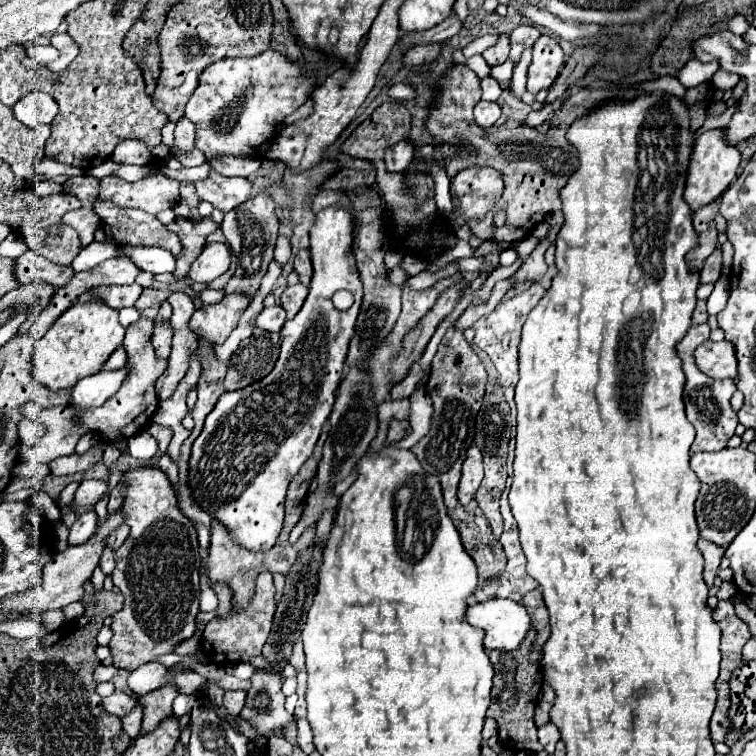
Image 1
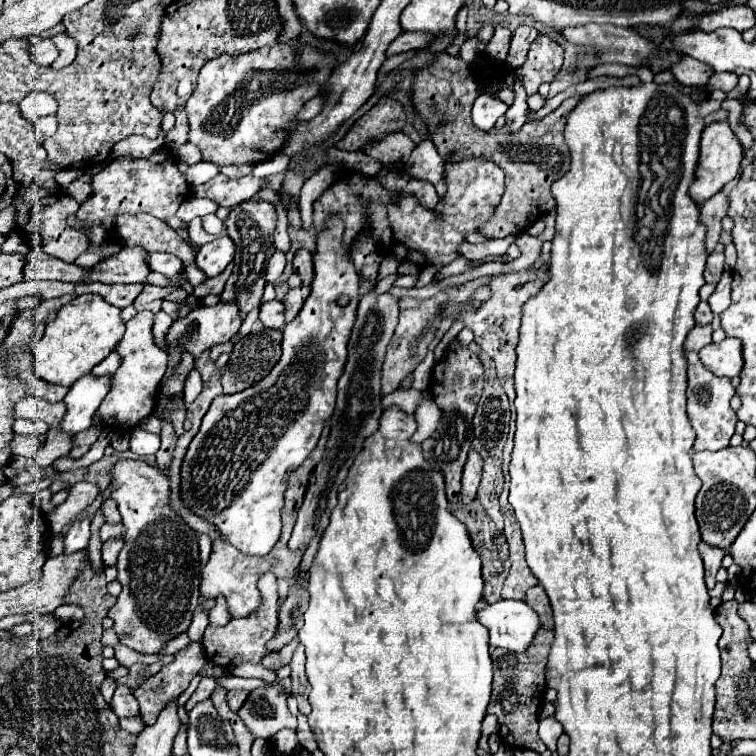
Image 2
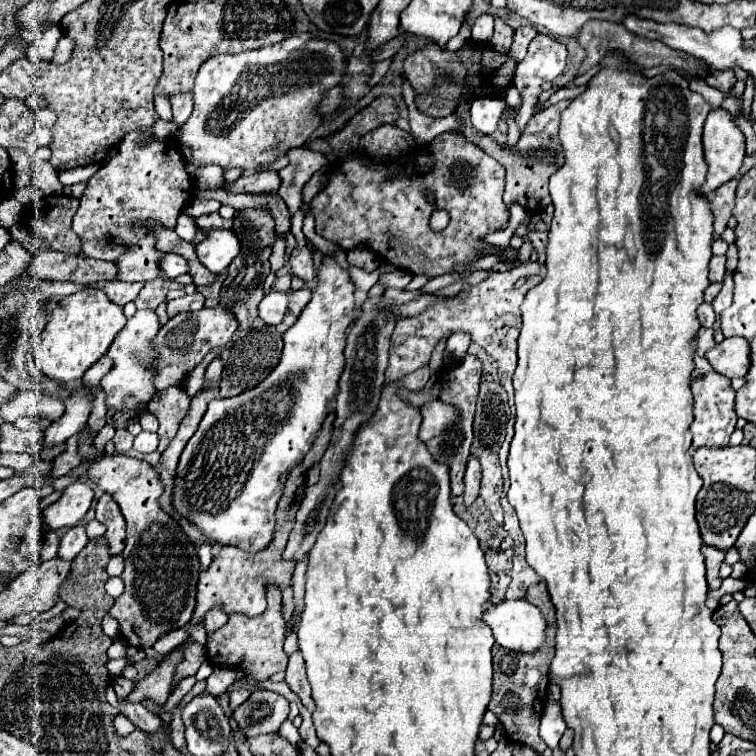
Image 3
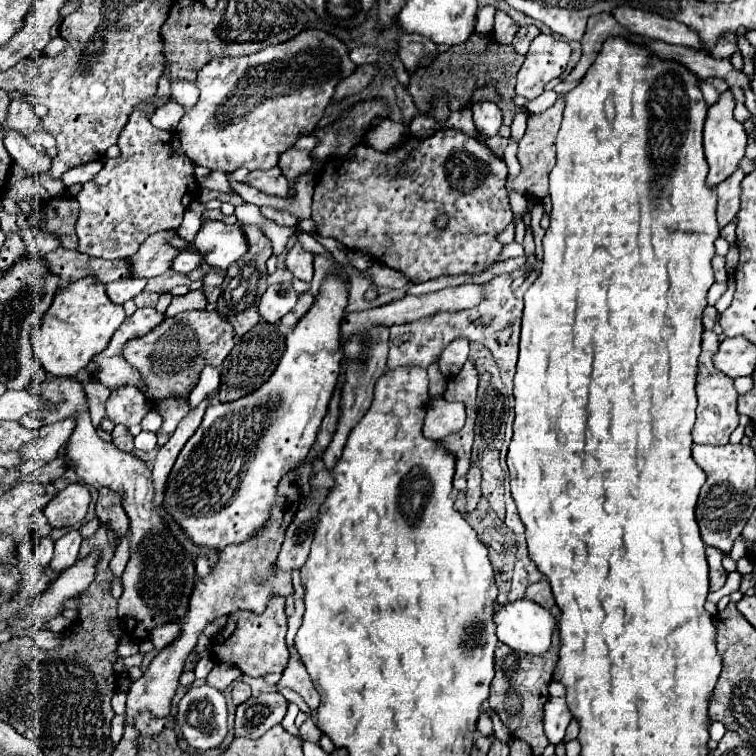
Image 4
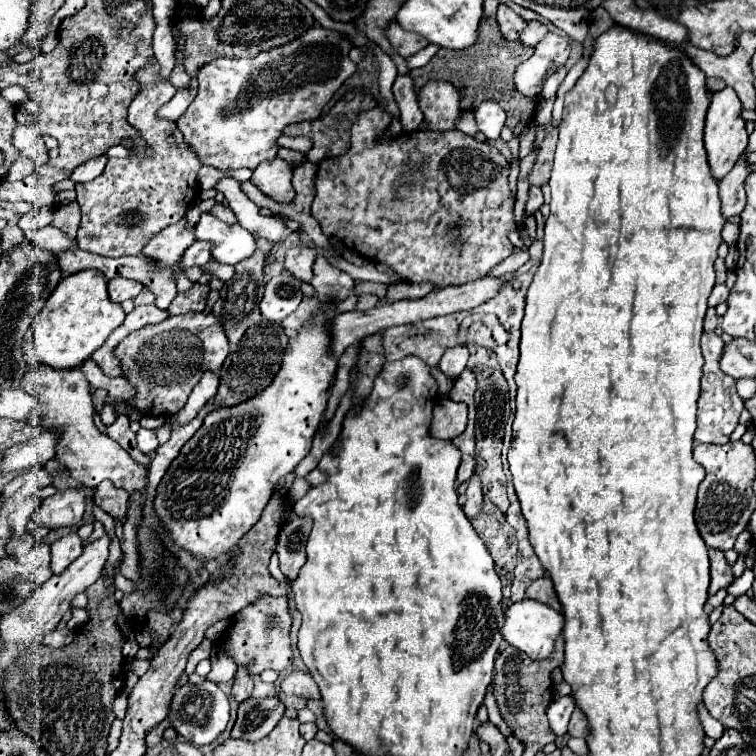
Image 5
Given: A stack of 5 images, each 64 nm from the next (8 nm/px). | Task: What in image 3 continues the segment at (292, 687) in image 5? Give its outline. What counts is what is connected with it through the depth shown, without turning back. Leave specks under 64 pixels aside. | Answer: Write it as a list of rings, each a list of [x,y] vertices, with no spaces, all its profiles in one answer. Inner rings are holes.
[[[294,652],[290,656],[290,662],[288,662],[288,668],[286,668],[286,678],[284,682],[300,696],[302,704],[314,712],[314,698],[312,698],[312,688],[310,688],[310,682],[306,678],[306,670],[304,670],[304,660],[302,660],[302,654],[300,652]]]

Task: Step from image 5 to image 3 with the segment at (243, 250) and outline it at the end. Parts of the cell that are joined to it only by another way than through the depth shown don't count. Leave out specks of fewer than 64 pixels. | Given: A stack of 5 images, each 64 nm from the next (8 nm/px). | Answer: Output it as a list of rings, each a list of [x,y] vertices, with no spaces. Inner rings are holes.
[[[218,228],[218,230],[206,232],[206,238],[200,244],[196,244],[196,252],[198,252],[200,262],[210,272],[220,274],[242,252],[242,246],[238,238],[234,238],[232,230]]]

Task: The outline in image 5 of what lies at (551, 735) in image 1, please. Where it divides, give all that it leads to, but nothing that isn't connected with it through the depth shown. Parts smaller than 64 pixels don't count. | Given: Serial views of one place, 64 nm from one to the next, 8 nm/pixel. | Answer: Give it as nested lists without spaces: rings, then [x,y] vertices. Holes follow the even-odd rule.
[[[572,694],[568,696],[556,696],[550,706],[548,706],[548,720],[550,720],[550,728],[556,736],[562,736],[566,732],[566,726],[568,726],[568,720],[572,716],[576,708],[576,700],[572,698]]]

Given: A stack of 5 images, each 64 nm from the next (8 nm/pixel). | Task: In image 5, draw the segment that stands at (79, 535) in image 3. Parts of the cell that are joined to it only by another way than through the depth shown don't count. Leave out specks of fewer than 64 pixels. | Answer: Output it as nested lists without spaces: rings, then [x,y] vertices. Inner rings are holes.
[[[68,534],[60,540],[56,540],[50,546],[50,550],[52,550],[50,568],[54,574],[60,574],[82,554],[82,540],[78,538],[78,534]]]

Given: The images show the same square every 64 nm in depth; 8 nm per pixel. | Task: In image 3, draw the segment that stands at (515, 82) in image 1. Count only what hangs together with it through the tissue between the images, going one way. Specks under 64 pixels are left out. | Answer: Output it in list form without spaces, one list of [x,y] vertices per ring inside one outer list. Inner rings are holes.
[[[514,110],[512,116],[510,116],[510,120],[508,120],[508,142],[506,142],[506,146],[510,146],[510,148],[512,148],[512,146],[518,142],[518,138],[520,138],[520,130],[518,130],[518,126],[516,126],[516,122],[514,122],[516,112],[518,112],[518,110]]]

